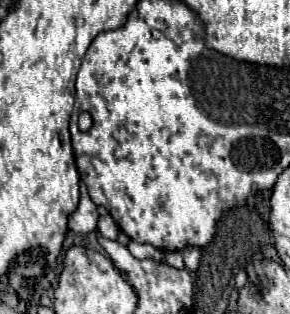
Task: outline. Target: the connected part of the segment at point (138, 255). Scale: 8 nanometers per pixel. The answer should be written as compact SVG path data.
M129 241L127 249L129 249L129 253L131 253L135 259L153 259L153 261L159 261L159 263L165 261L165 251L155 249L153 245L143 245L143 243Z

